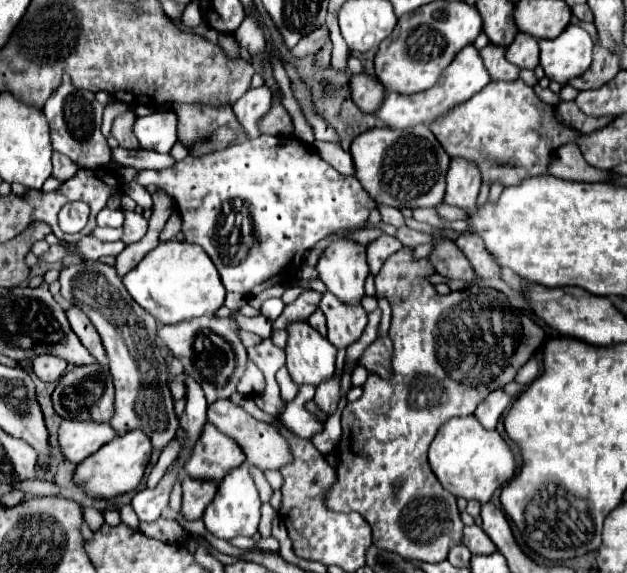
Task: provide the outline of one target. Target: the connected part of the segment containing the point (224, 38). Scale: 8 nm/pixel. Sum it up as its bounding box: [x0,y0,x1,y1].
[218,33,240,59]

